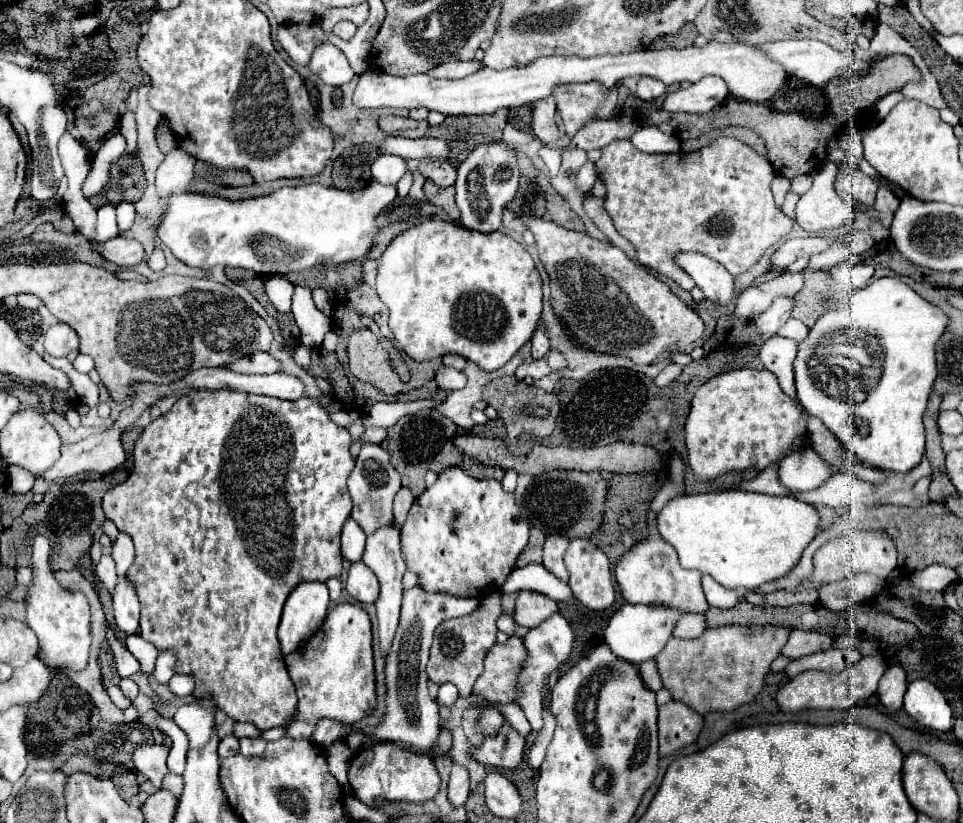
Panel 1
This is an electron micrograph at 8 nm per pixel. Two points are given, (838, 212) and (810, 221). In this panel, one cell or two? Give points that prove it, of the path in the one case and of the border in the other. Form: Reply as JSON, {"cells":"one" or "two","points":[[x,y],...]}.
{"cells":"one","points":[[824,220]]}

